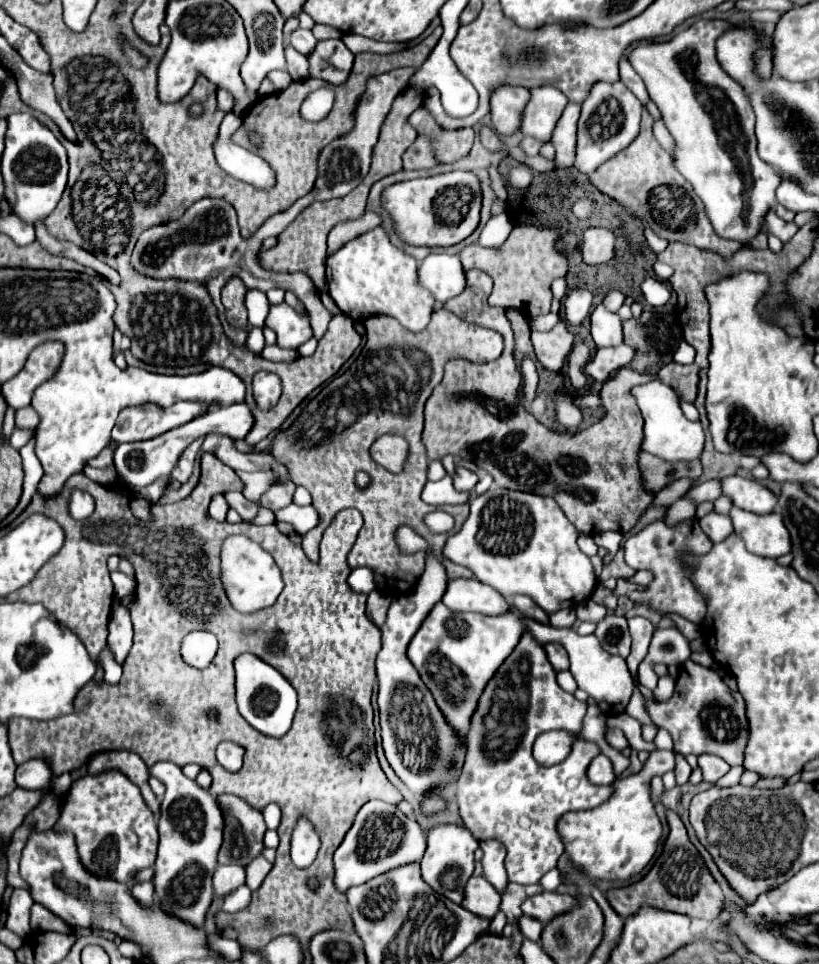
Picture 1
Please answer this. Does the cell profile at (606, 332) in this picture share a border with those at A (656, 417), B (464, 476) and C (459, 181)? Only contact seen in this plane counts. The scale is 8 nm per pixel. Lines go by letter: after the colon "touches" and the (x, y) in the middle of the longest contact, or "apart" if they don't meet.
A: apart
B: apart
C: apart

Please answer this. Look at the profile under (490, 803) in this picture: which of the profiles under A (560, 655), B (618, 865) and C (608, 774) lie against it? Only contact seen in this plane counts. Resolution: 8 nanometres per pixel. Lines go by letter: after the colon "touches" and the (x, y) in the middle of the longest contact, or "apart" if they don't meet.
A: touches (548, 659)
B: touches (579, 810)
C: touches (590, 779)

